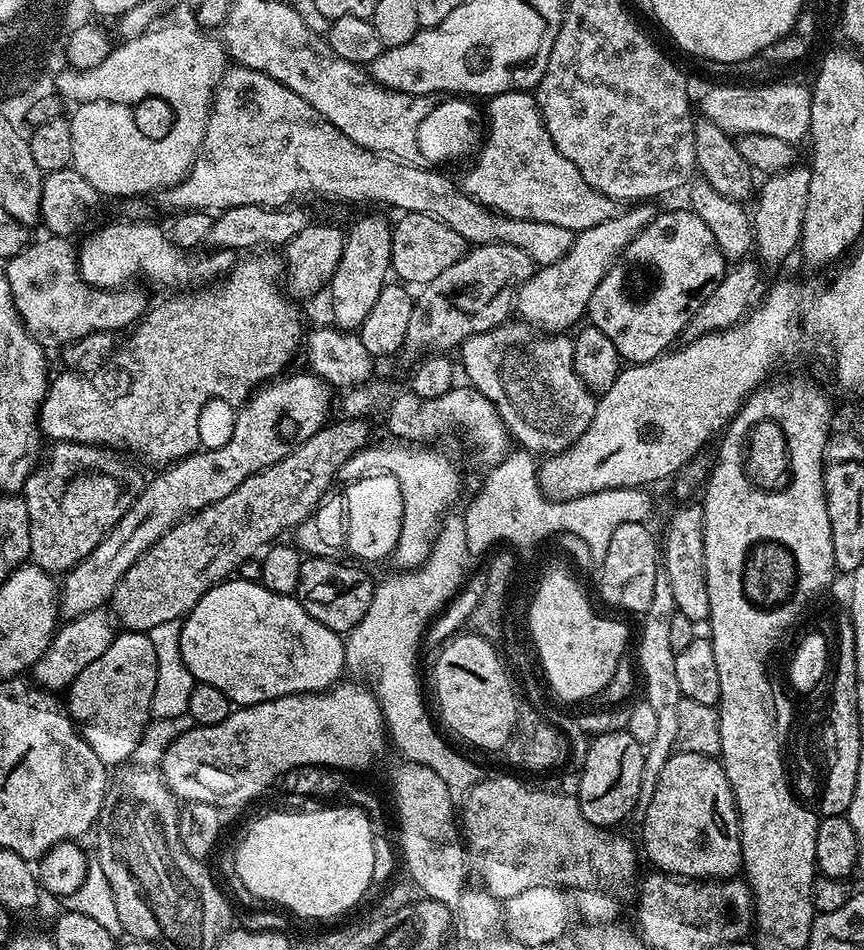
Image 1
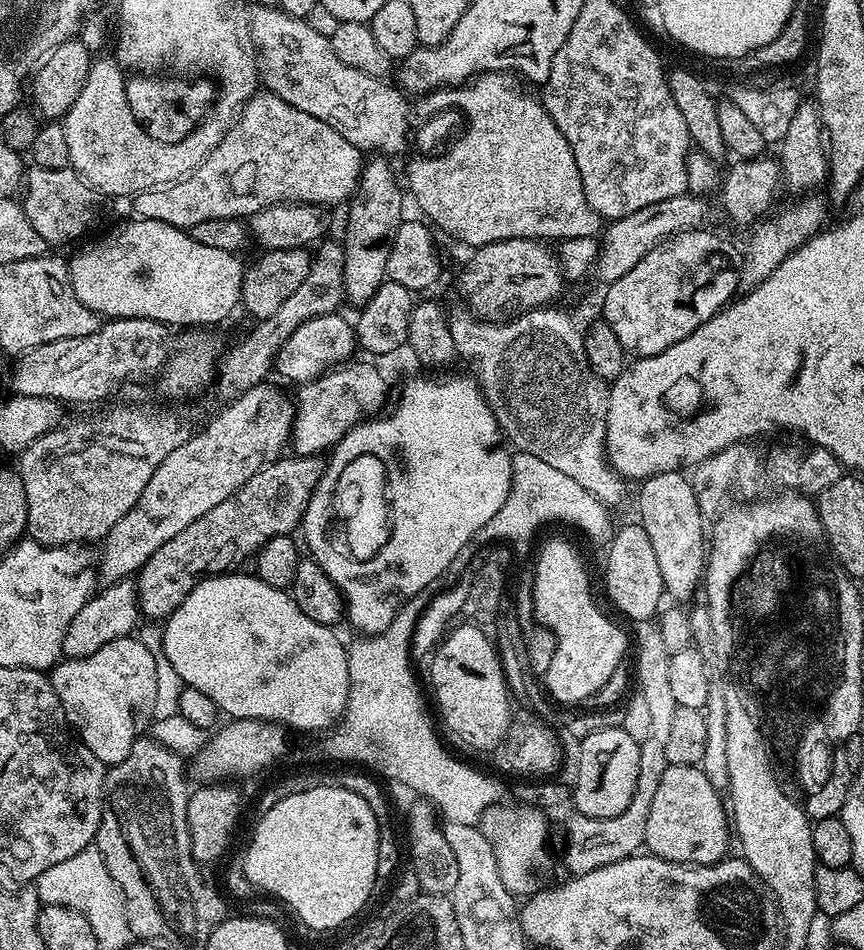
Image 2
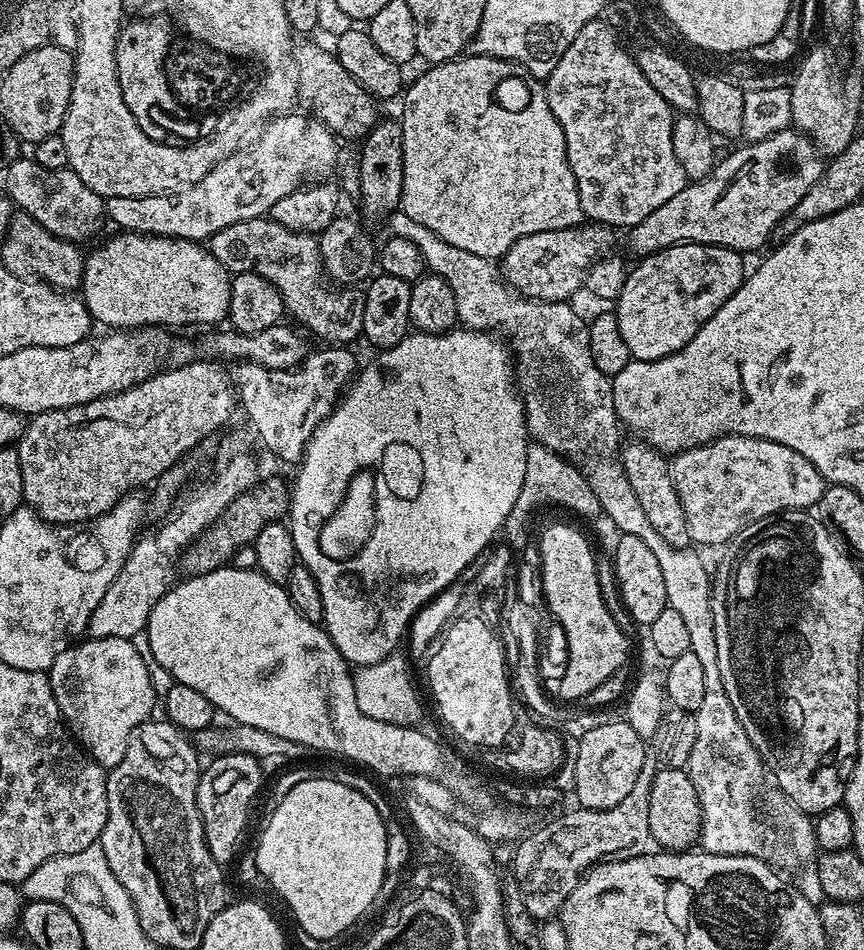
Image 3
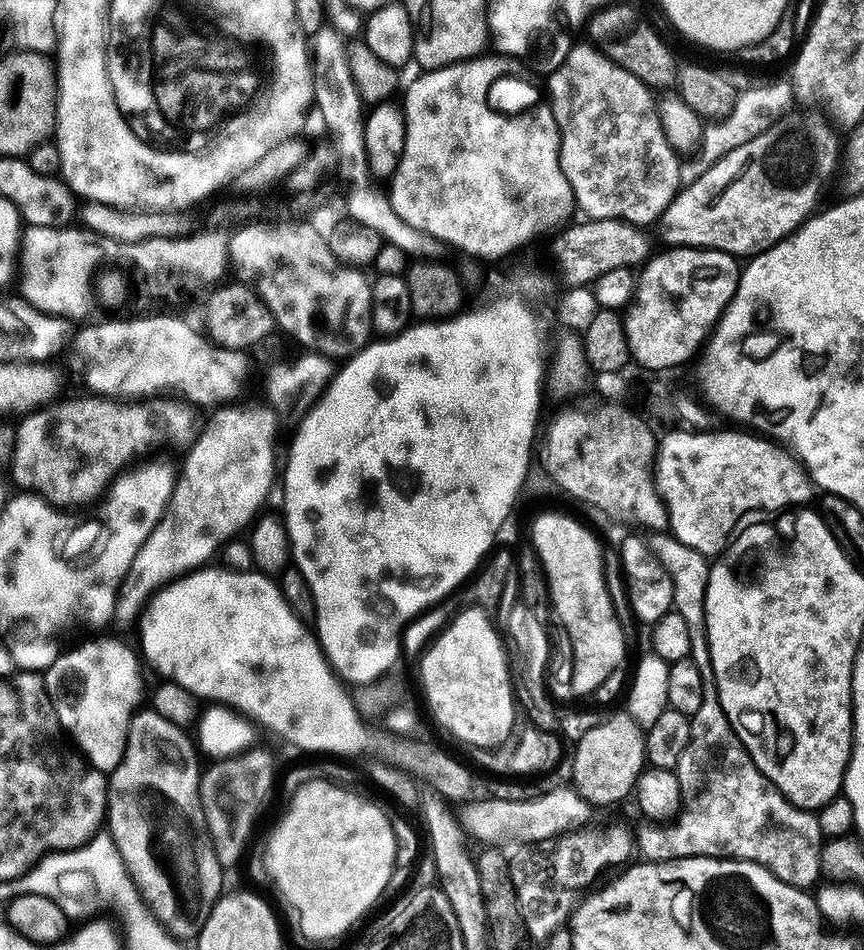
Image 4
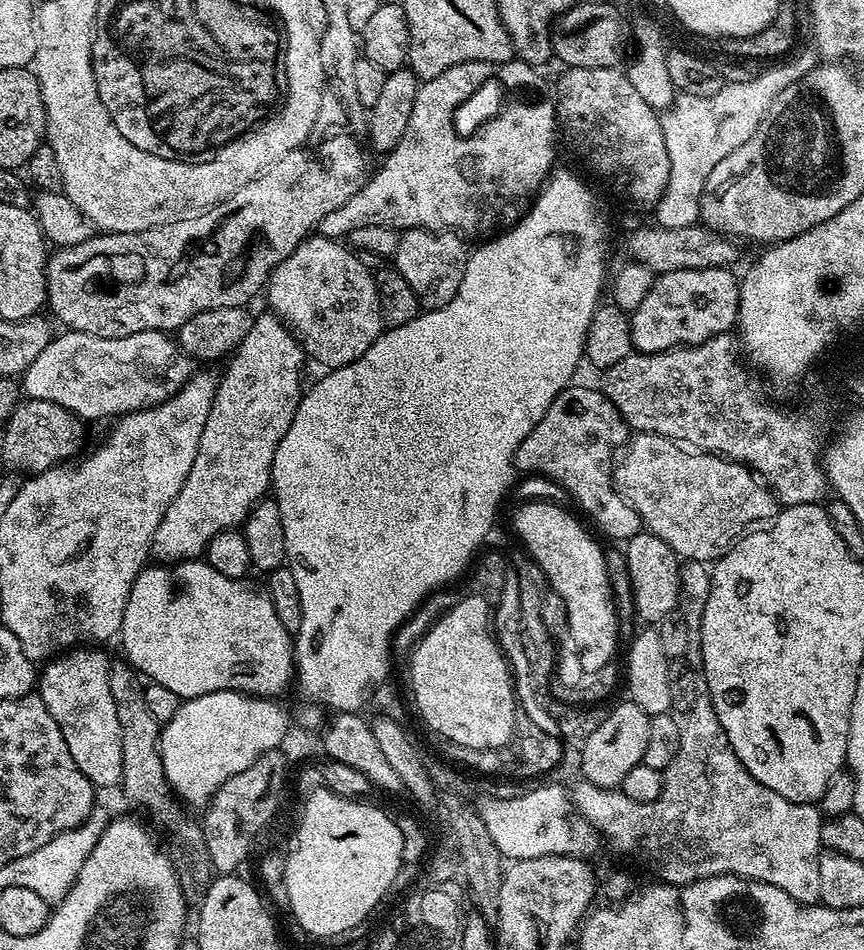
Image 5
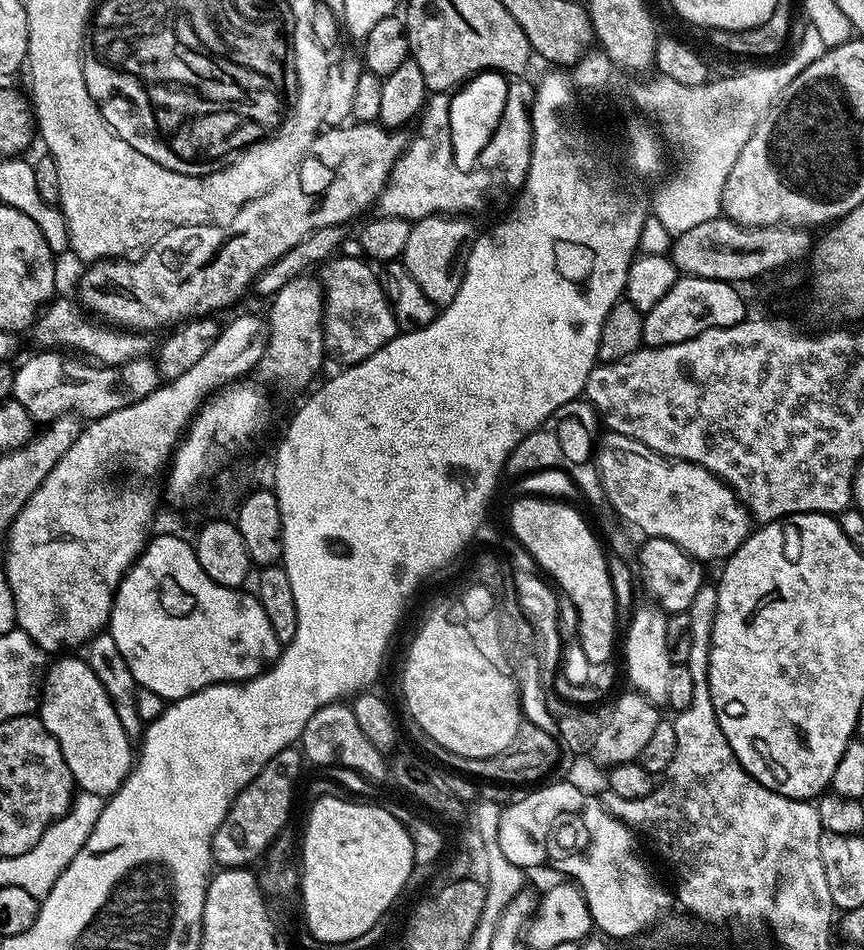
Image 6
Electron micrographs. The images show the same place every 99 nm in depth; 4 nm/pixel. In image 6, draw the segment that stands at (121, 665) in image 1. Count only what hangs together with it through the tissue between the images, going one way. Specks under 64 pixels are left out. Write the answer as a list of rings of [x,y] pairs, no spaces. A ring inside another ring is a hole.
[[[68,654],[65,660],[49,667],[42,685],[42,699],[38,704],[40,721],[50,730],[50,734],[58,742],[62,750],[62,758],[66,758],[66,766],[70,766],[70,774],[76,779],[77,785],[90,794],[110,798],[124,784],[129,772],[134,767],[134,744],[126,734],[122,722],[118,722],[118,714],[88,663],[79,655]]]

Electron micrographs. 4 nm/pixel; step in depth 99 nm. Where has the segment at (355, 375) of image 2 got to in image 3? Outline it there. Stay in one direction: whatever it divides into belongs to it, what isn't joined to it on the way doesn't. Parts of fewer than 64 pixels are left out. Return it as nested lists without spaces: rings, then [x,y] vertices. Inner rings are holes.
[[[320,346],[320,349],[309,351],[308,357],[297,368],[270,370],[266,366],[240,362],[234,368],[234,387],[238,393],[238,404],[248,415],[250,423],[256,427],[264,448],[272,456],[277,456],[286,463],[295,465],[304,457],[304,448],[314,430],[332,413],[337,400],[344,395],[350,381],[358,371],[356,356],[348,346]]]

